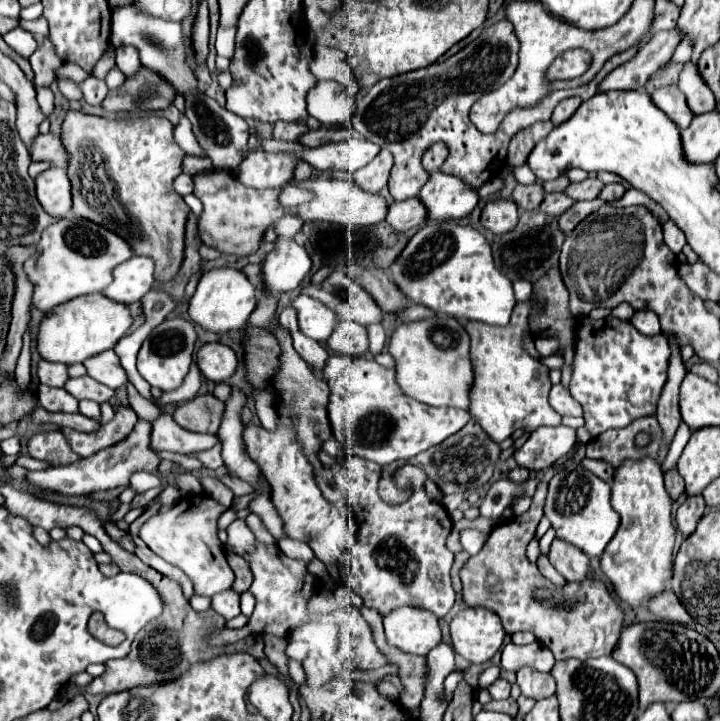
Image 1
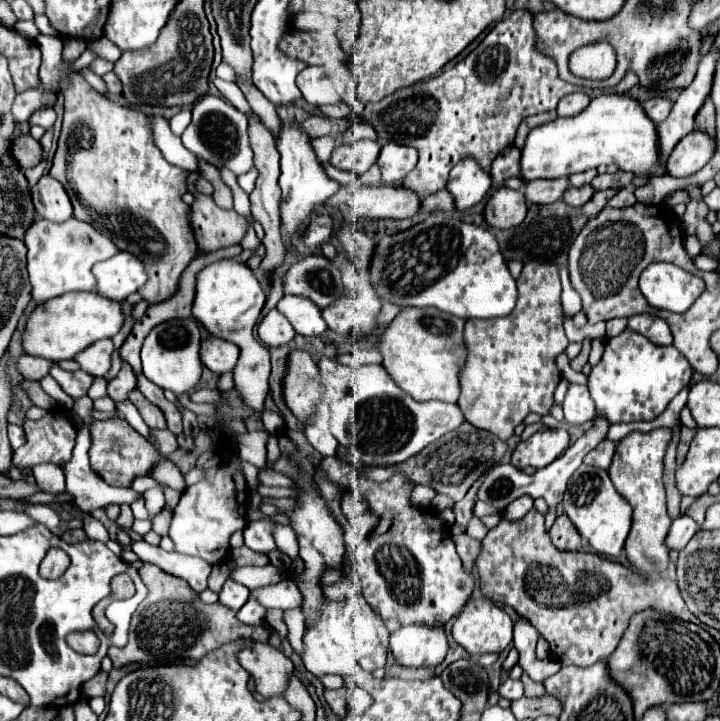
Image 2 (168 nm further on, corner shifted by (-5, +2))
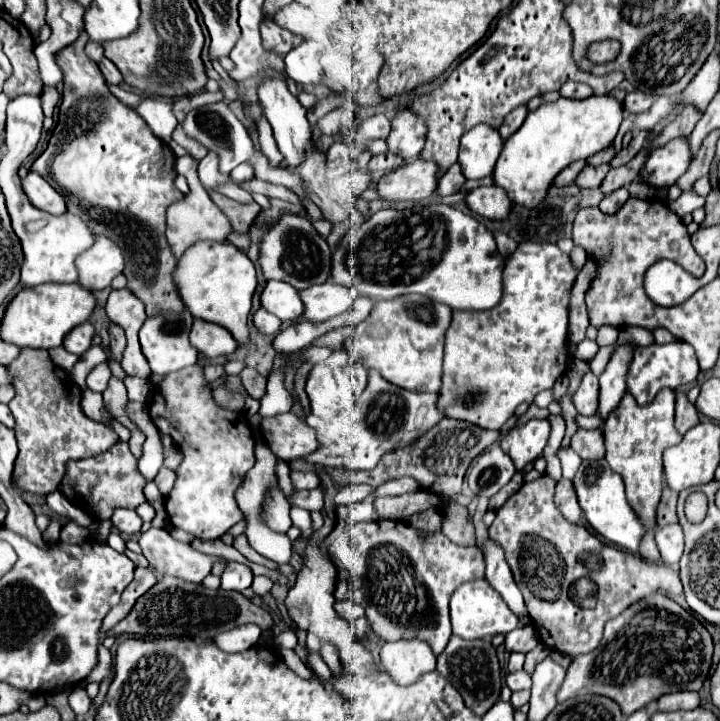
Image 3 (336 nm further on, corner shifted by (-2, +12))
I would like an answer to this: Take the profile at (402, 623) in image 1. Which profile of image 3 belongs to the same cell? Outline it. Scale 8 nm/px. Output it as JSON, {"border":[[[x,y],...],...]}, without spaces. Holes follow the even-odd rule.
{"border":[[[401,638],[381,648],[381,664],[397,684],[411,684],[417,676],[435,670],[435,654],[421,638]]]}

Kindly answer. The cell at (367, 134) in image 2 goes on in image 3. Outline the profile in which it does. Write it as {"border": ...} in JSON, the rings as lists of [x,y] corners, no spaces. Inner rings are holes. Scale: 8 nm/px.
{"border":[[[375,114],[369,118],[363,118],[357,128],[357,140],[367,142],[371,138],[385,138],[385,132],[389,132],[389,116],[385,114]]]}

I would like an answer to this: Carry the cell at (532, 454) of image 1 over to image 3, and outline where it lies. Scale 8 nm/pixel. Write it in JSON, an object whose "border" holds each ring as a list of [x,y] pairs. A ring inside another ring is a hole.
{"border":[[[529,420],[527,424],[509,430],[501,438],[501,448],[517,464],[517,470],[521,470],[523,464],[535,460],[543,452],[549,440],[549,432],[551,432],[549,420]]]}

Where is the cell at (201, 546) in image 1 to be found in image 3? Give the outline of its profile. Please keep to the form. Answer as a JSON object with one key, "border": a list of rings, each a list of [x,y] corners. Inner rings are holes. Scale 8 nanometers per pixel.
{"border":[[[197,364],[165,376],[149,404],[149,414],[153,424],[163,434],[169,434],[185,456],[177,470],[177,482],[165,500],[171,524],[199,540],[221,538],[243,518],[235,492],[255,464],[253,434],[249,428],[237,426],[235,414],[213,402],[211,390],[205,388],[201,366]]]}

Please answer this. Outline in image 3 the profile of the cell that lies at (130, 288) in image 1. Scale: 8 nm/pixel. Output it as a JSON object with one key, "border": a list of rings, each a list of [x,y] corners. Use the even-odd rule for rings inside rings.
{"border":[[[97,236],[93,248],[89,248],[77,258],[77,268],[79,268],[79,282],[85,288],[103,290],[111,286],[115,276],[123,274],[125,258],[121,248],[113,240]]]}

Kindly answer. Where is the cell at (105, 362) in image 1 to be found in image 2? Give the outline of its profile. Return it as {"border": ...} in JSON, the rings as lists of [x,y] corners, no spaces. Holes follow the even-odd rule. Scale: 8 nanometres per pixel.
{"border":[[[100,340],[88,346],[88,350],[82,350],[76,354],[76,362],[80,368],[92,376],[104,376],[110,370],[110,356],[112,356],[112,340]]]}

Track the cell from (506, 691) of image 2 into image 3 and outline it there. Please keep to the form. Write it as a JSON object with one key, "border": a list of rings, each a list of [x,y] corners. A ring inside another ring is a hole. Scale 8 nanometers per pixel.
{"border":[[[515,672],[515,674],[509,674],[507,676],[507,686],[511,690],[527,690],[531,688],[531,676],[527,672]]]}

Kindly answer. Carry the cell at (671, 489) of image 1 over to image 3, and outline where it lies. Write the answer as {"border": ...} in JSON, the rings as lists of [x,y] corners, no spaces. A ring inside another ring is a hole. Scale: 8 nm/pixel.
{"border":[[[677,392],[677,408],[675,408],[675,428],[683,436],[689,428],[699,424],[699,414],[693,404],[687,402],[685,392]]]}

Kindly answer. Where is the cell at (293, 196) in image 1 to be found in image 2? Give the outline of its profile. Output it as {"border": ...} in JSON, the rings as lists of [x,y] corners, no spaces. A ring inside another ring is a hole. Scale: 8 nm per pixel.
{"border":[[[292,120],[292,122],[284,122],[276,148],[280,152],[280,188],[282,188],[282,206],[280,206],[280,216],[282,216],[282,234],[286,238],[290,238],[300,224],[304,222],[304,218],[308,218],[308,214],[314,210],[314,206],[326,202],[332,194],[336,194],[336,190],[340,188],[338,182],[334,182],[332,178],[326,176],[320,160],[316,158],[316,152],[312,150],[310,144],[310,136],[302,130],[302,126]]]}

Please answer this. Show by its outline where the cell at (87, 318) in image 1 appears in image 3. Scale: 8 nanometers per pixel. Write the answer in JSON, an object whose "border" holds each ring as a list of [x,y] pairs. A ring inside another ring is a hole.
{"border":[[[39,284],[37,288],[23,288],[7,306],[1,324],[1,338],[17,344],[19,348],[57,348],[75,326],[91,318],[95,306],[97,300],[93,292],[81,284]]]}

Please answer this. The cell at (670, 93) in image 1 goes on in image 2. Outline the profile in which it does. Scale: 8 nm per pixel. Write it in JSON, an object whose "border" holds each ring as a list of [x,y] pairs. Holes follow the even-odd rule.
{"border":[[[654,96],[650,100],[646,100],[644,104],[644,112],[648,114],[648,118],[652,118],[652,122],[662,122],[668,114],[670,114],[670,108],[672,108],[672,102],[664,96]]]}

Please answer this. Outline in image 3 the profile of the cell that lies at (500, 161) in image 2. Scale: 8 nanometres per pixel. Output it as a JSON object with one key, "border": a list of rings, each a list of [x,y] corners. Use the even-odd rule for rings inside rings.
{"border":[[[519,106],[519,108],[515,108],[509,116],[505,116],[505,122],[499,126],[499,134],[501,134],[503,140],[507,140],[507,138],[523,124],[527,112],[529,112],[529,110],[527,110],[525,106]]]}

